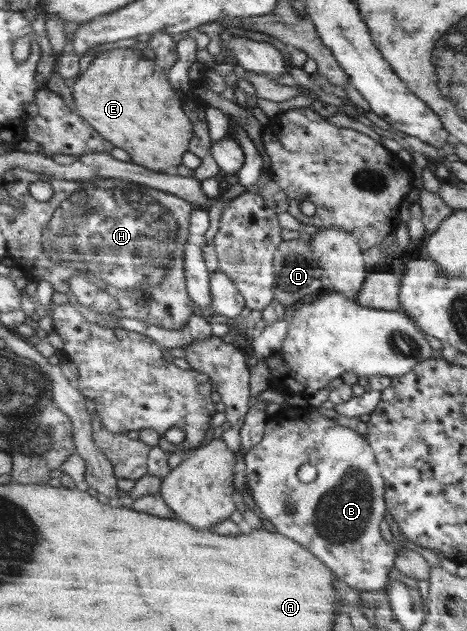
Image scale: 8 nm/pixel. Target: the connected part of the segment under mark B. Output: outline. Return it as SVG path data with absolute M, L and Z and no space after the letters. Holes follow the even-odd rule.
M313 411L311 421L285 419L277 423L273 415L266 422L267 427L264 428L261 441L250 448L244 457L245 484L251 499L259 507L259 513L273 523L273 527L281 535L289 536L309 548L309 551L313 551L313 554L349 587L363 591L385 589L387 575L392 573L393 561L397 553L403 549L403 543L399 543L396 538L387 543L381 537L379 521L385 513L383 493L387 492L384 477L379 473L380 465L375 465L375 461L359 461L365 455L367 459L373 459L371 451L365 451L365 439L357 435L353 429L345 429L317 411ZM306 463L315 466L318 472L316 479L310 483L304 483L297 478L297 470ZM285 507L293 509L290 515L285 514Z

